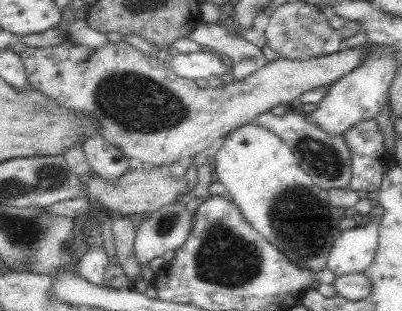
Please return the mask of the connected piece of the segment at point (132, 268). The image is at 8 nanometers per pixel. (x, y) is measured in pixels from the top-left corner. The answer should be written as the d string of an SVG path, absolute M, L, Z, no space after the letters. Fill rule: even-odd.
M115 215L112 218L112 233L115 238L116 256L118 265L121 266L129 281L140 278L141 268L133 252L133 243L138 226L124 215Z

